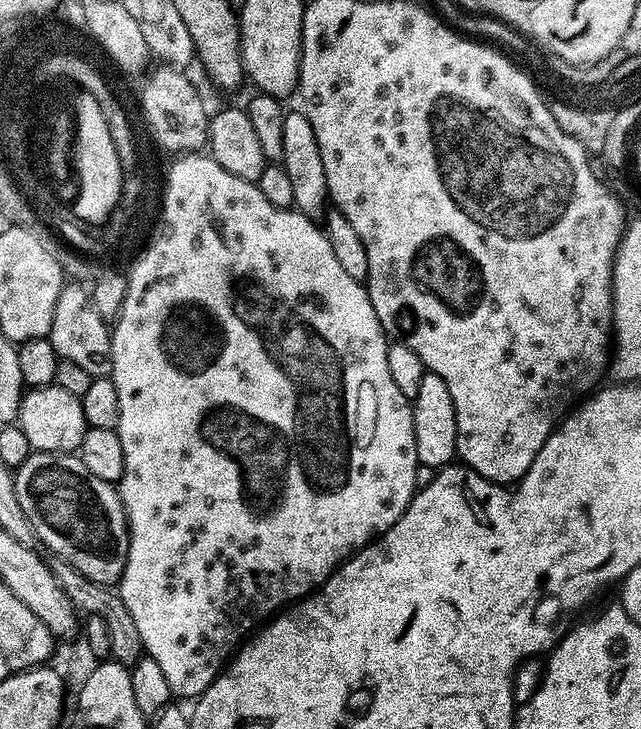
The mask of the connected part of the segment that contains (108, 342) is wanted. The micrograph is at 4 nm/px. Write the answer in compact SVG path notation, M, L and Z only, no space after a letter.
M75 282L65 283L64 289L58 294L58 306L54 306L54 322L47 339L54 346L57 356L61 360L75 362L82 366L94 378L109 375L112 371L112 334L109 325L99 316L98 310L92 305L89 289L85 285Z

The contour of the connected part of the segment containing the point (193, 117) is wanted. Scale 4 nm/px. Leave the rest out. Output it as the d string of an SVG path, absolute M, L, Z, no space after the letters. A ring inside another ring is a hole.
M161 63L147 73L148 81L140 92L144 120L160 148L171 154L196 154L208 143L210 108L204 105L200 92L183 76L179 67ZM152 72L152 73L151 73Z

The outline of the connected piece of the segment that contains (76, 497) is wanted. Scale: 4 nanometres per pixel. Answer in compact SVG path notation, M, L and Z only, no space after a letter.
M33 451L26 462L15 469L14 475L18 506L22 506L30 526L36 532L37 541L45 544L51 555L61 556L86 578L99 584L119 585L128 557L128 516L124 512L119 491L113 485L102 482L102 478L90 474L90 470L82 466L79 455L63 452Z

